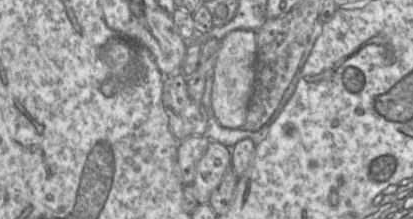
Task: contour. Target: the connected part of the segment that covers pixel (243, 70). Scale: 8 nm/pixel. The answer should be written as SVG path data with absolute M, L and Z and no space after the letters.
M235 29L222 40L214 66L211 103L214 115L223 127L243 128L256 80L257 35L252 30Z

